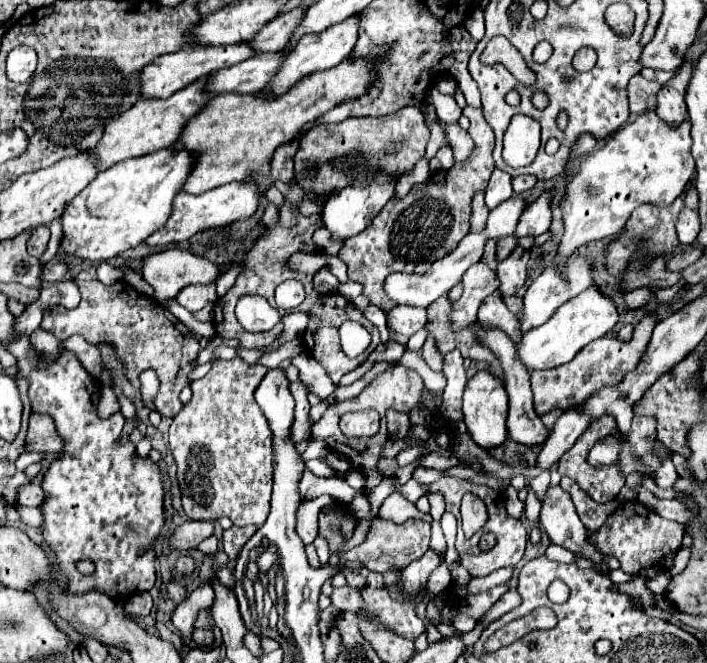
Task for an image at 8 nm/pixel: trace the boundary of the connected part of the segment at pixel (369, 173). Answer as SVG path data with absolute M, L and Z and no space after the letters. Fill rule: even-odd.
M405 106L405 110L387 114L385 118L349 118L339 124L319 124L299 142L293 158L295 178L301 188L329 200L347 186L369 186L377 174L395 180L409 176L423 158L427 142L429 130L425 128L421 110L415 106ZM311 168L315 170L309 172Z

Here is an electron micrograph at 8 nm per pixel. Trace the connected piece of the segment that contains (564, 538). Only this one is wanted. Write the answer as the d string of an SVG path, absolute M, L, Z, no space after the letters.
M549 488L541 508L541 522L551 542L565 546L567 550L593 560L597 566L607 568L601 562L601 554L587 542L587 528L577 518L575 506L567 492L561 488Z

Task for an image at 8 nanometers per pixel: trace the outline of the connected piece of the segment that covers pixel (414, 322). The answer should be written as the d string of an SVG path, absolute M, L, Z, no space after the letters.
M395 306L387 312L387 326L395 334L401 336L413 336L427 324L427 312L425 308L415 306Z

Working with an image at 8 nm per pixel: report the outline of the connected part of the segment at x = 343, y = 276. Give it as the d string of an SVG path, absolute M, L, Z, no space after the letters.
M331 256L331 260L329 260L329 266L331 266L333 274L339 278L339 282L341 282L341 284L349 280L349 276L347 276L347 266L345 266L341 260L337 260L337 256Z

